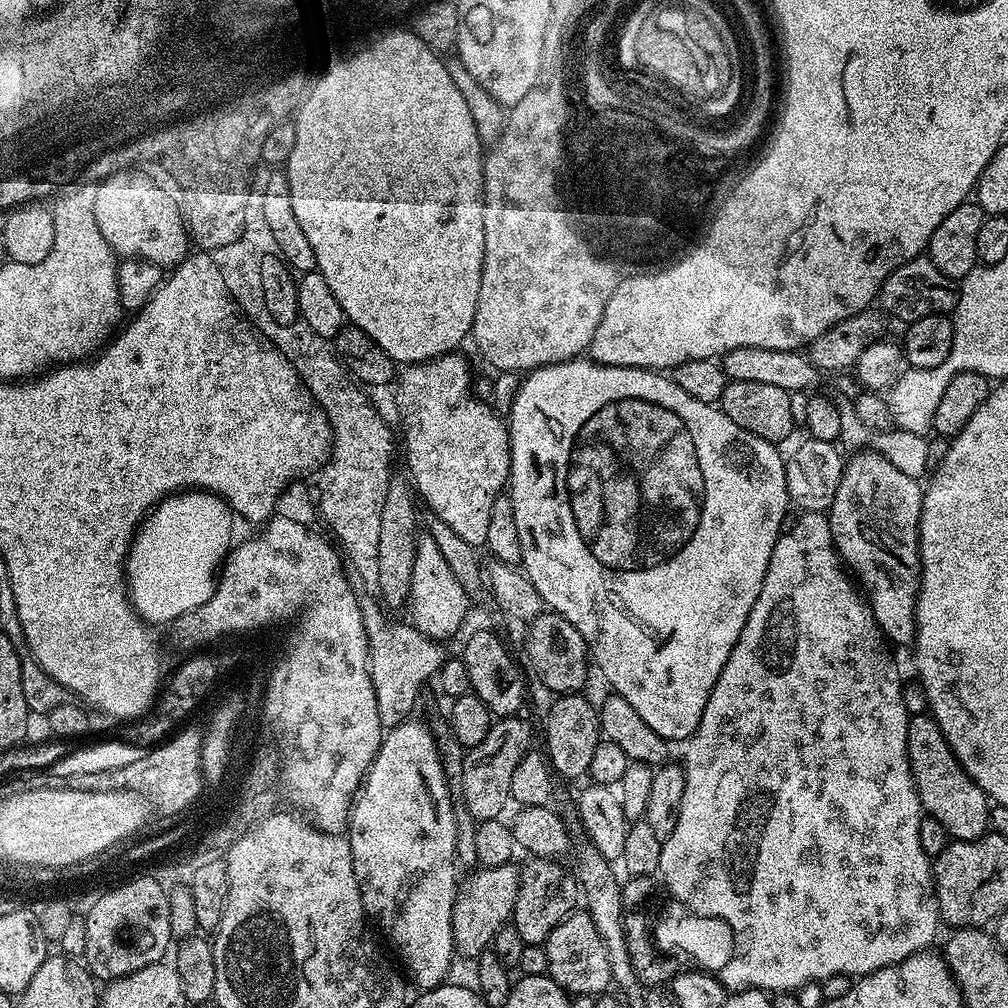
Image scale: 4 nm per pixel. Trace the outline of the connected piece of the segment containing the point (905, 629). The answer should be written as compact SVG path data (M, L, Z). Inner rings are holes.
M860 450L847 457L838 494L834 494L834 502L826 513L832 543L841 561L858 581L878 626L893 645L911 645L916 639L920 515L924 501L920 483L917 477L902 474L882 453Z

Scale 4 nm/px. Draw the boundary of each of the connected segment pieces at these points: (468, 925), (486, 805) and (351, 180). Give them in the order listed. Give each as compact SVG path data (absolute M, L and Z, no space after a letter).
M509 862L493 868L477 867L475 871L459 881L452 929L456 951L462 957L478 958L491 945L502 925L509 923L518 898L520 885L520 868Z
M519 715L502 716L493 723L490 734L478 746L467 749L462 770L462 788L459 795L464 798L462 806L471 814L473 820L494 820L510 804L512 791L510 778L518 762L533 747L532 728Z
M415 31L408 36L391 36L388 40L383 40L383 44L376 45L376 48L370 52L364 53L359 60L354 60L350 64L344 64L343 67L336 68L327 76L327 79L320 83L316 92L312 94L312 100L308 100L308 107L304 108L303 114L296 114L294 123L300 128L300 139L296 144L296 151L290 152L290 158L286 165L286 175L288 185L290 186L290 202L294 202L294 218L298 218L298 226L302 226L302 234L306 234L306 239L310 241L310 247L314 249L314 258L316 259L316 271L326 278L326 283L330 286L330 291L334 293L334 298L338 298L338 306L342 306L347 323L354 328L361 328L367 336L374 338L382 350L390 359L395 360L397 365L407 366L410 364L421 364L424 360L433 360L435 356L444 356L447 352L455 352L461 346L463 340L469 339L476 313L476 303L478 294L482 286L482 262L484 261L484 227L482 218L484 217L484 158L486 155L486 146L478 138L478 130L474 126L474 118L470 118L470 109L466 106L466 98L454 86L454 78L450 78L450 70L447 63L435 52L430 50L417 38Z

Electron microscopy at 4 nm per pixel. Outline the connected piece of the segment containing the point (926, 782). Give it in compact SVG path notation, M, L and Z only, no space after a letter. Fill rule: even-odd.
M930 714L913 715L908 721L908 761L918 790L920 807L931 819L942 822L952 840L977 840L990 828L990 801L987 794L966 774L950 750L938 722Z

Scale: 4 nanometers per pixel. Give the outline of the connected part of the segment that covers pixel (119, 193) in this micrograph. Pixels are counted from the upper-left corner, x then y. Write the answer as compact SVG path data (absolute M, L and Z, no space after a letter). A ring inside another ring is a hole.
M145 172L114 173L94 188L94 222L120 258L139 258L171 270L190 255L190 237L180 207Z

